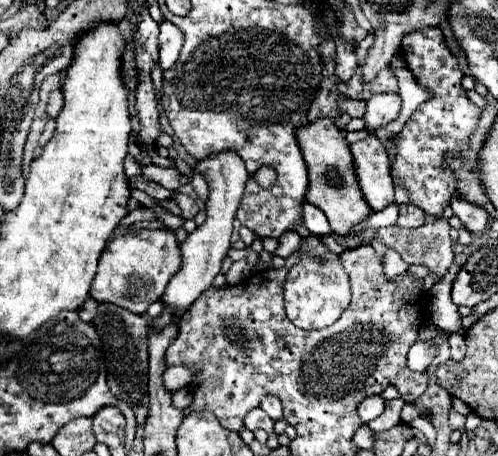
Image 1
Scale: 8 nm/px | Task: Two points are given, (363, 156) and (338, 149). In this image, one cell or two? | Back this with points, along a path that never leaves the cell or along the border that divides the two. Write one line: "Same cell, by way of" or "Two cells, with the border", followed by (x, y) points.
Two cells, with the border (349, 144), (352, 156), (354, 157), (358, 184), (364, 193), (366, 202), (368, 202), (374, 212)

